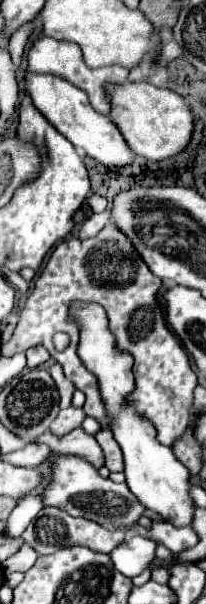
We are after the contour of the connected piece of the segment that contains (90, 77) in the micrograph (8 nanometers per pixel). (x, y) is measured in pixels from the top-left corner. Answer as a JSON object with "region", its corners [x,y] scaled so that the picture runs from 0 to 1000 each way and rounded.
{"region":[[[194,63],[175,66],[146,83],[136,83],[136,113],[155,119],[243,119],[243,123],[291,123],[301,129],[320,129],[330,136],[350,136],[359,142],[388,142],[388,149],[408,149],[437,162],[437,172],[466,185],[485,189],[524,189],[534,175],[505,162],[505,139],[515,136],[612,136],[621,132],[621,113],[602,109],[495,109],[476,116],[437,116],[417,106],[408,106],[408,96],[379,83],[379,76],[350,76],[350,70],[282,70],[262,63]]]}

